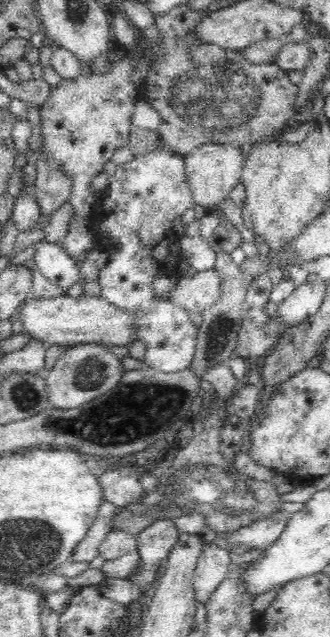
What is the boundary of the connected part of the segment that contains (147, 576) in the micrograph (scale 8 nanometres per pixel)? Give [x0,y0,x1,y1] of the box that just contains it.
[134,516,179,591]

